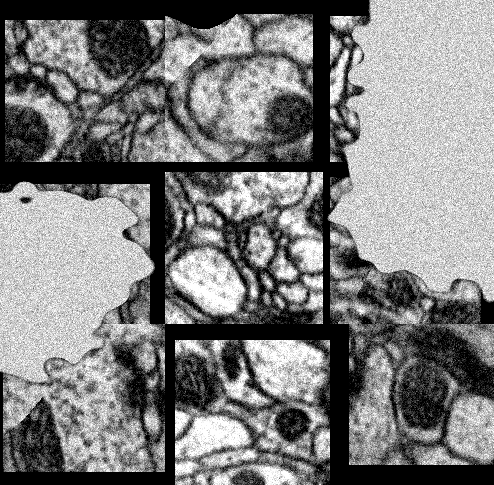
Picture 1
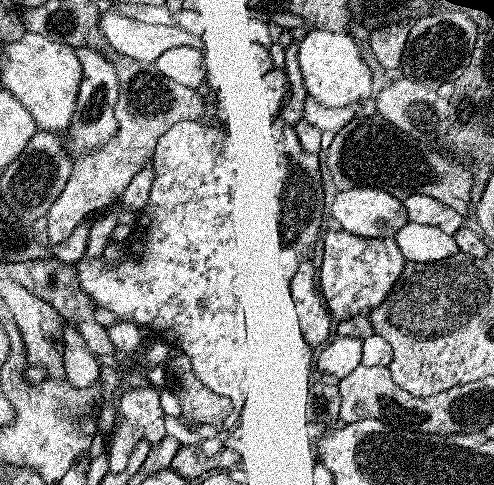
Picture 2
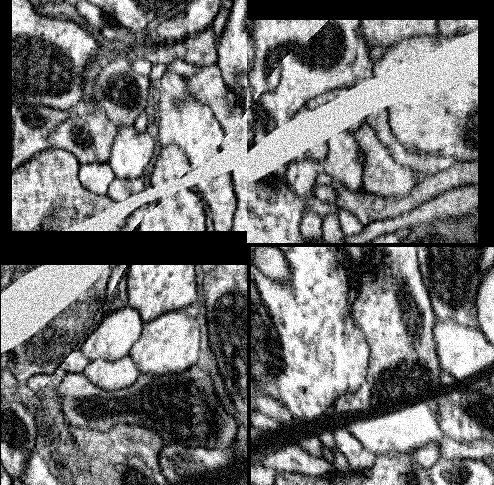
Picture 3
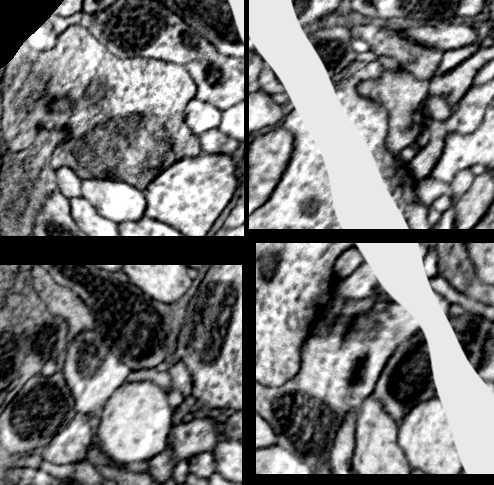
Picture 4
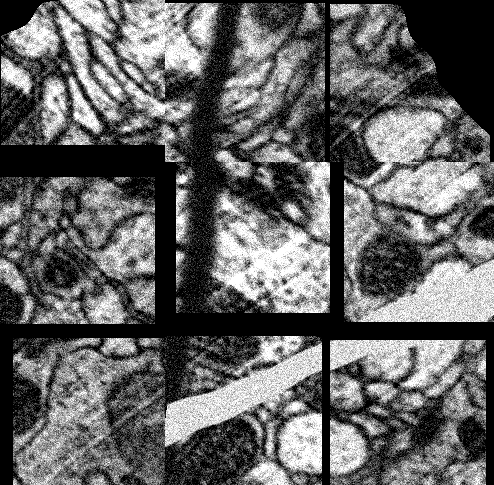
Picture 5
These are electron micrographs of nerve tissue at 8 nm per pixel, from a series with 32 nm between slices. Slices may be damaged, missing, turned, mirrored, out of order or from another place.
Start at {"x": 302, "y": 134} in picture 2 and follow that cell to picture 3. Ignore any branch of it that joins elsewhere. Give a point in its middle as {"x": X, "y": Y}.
{"x": 267, "y": 407}

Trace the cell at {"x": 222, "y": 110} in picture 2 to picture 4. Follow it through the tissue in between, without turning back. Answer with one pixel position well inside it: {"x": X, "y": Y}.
{"x": 198, "y": 437}

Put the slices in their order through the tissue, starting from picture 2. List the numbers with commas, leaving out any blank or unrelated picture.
2, 1, 5, 4, 3

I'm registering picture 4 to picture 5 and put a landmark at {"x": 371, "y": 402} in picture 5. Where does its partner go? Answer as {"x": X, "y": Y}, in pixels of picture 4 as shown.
{"x": 191, "y": 458}

